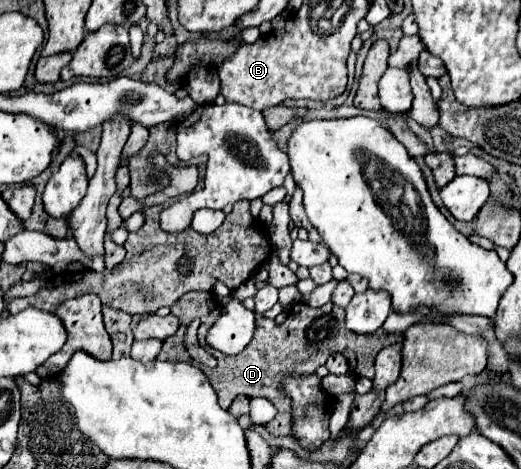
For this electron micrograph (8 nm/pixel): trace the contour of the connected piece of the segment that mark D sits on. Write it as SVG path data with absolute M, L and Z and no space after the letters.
M305 302L295 304L295 308L289 312L287 320L277 325L274 320L261 318L256 320L256 329L251 342L239 356L217 356L217 368L205 368L205 376L209 378L211 386L215 388L219 396L219 406L229 410L231 402L237 396L247 396L247 398L267 398L269 402L275 404L277 416L267 422L267 430L273 436L287 436L291 434L289 430L289 400L277 392L277 384L289 374L289 372L303 372L303 374L313 374L319 366L327 362L327 358L333 352L345 354L345 358L351 364L351 374L357 378L369 378L373 380L373 362L379 350L385 346L397 344L403 340L403 334L397 332L385 332L379 328L373 334L355 334L345 328L343 320L343 308L327 302L321 308L311 308Z

